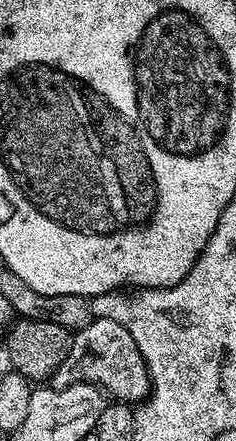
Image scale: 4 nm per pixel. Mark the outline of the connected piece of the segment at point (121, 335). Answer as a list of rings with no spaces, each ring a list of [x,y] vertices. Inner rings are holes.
[[[92,318],[85,329],[74,332],[69,357],[61,361],[59,368],[52,373],[49,383],[58,388],[67,387],[70,383],[93,383],[112,400],[128,405],[138,405],[151,394],[151,378],[147,362],[141,357],[141,349],[137,349],[137,343],[133,341],[133,337],[129,337],[129,329],[125,329],[125,325],[117,325],[117,321],[112,319]]]

